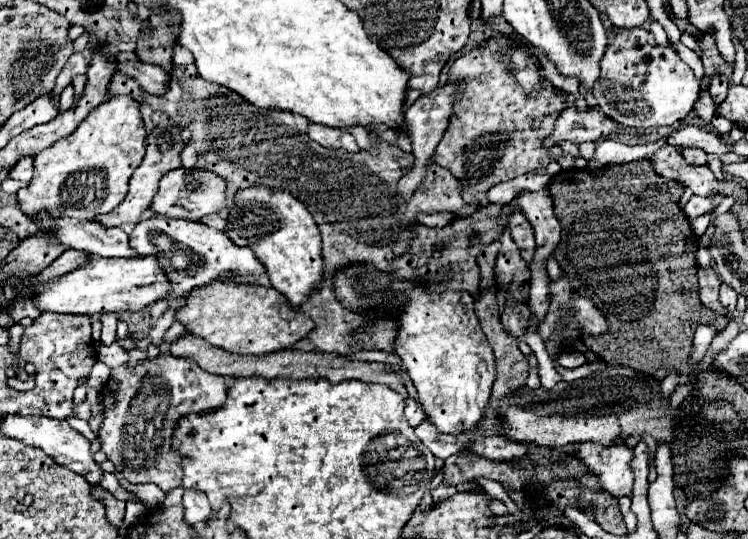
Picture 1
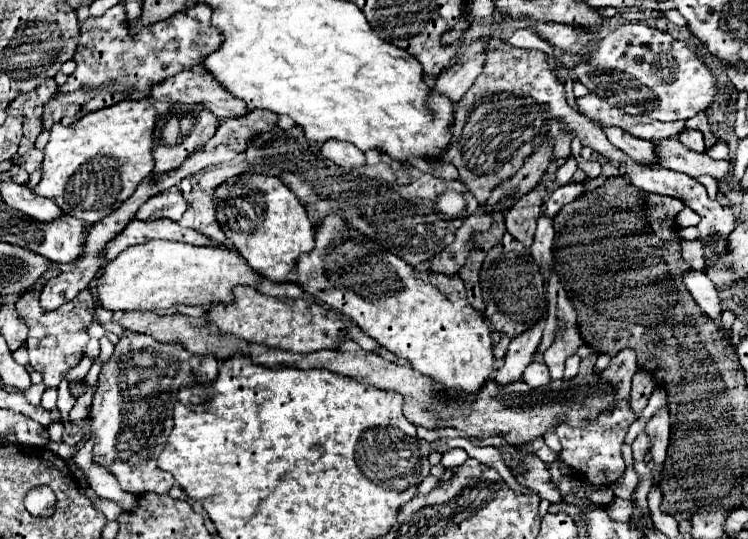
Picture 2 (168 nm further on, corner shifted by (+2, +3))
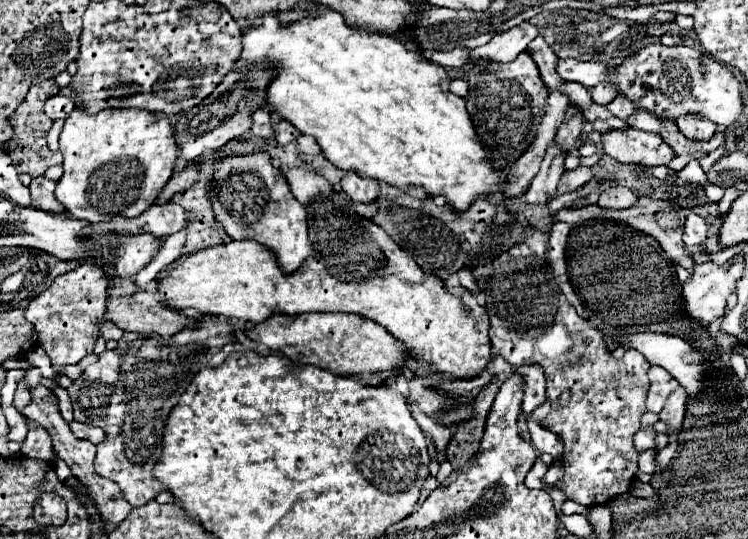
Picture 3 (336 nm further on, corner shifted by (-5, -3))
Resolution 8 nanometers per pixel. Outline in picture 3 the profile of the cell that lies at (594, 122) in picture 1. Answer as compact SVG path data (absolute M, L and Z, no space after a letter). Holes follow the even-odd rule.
M617 95L609 105L605 105L615 117L619 117L619 119L623 119L623 121L627 121L631 115L633 115L633 111L635 111L635 105L631 103L631 101L627 101L625 97L621 97L621 95Z

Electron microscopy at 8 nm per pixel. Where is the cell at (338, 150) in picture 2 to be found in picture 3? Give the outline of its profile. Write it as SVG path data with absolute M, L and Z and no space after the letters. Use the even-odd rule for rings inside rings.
M347 171L341 179L341 189L355 201L369 203L379 197L379 183L371 177L361 177L355 171Z

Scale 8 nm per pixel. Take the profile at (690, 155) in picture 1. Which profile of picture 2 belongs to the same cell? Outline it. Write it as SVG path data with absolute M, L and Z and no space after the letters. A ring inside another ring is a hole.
M684 129L680 131L678 139L688 147L688 149L694 149L698 153L706 151L706 145L704 145L704 139L702 139L702 133L698 129Z

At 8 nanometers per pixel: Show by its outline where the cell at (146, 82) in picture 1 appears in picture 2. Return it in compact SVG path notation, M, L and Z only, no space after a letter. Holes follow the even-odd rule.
M182 71L176 77L166 79L164 87L156 85L152 89L152 97L168 103L202 103L202 107L210 109L218 119L242 119L250 113L244 101L226 93L226 89L222 89L210 75L196 71Z

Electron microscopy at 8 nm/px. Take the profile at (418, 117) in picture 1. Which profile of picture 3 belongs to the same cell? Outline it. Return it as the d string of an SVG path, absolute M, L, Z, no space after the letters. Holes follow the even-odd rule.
M521 23L519 27L495 35L489 43L471 49L471 59L479 61L493 61L493 63L509 63L519 53L525 51L525 47L539 35L537 27L531 23Z

